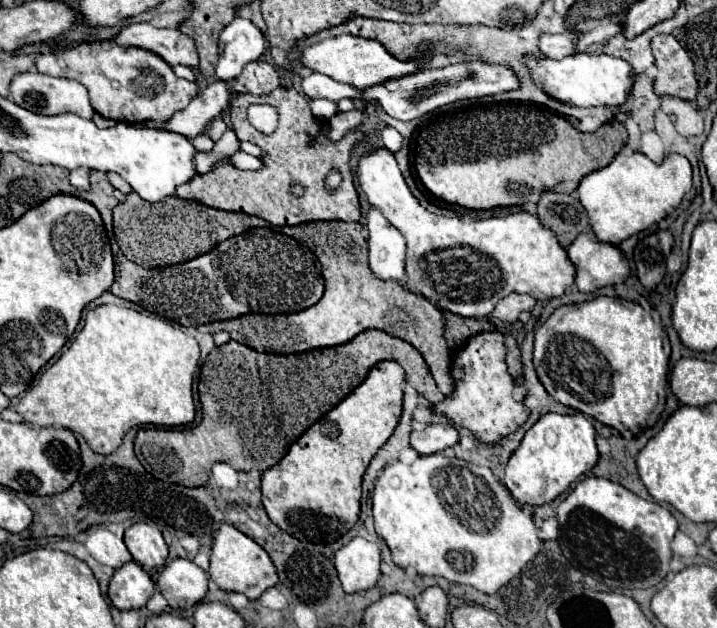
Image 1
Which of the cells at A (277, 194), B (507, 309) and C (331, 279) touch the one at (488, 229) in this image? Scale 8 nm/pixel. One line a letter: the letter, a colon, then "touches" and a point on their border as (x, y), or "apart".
A: touches (356, 183)
B: touches (512, 293)
C: touches (425, 298)

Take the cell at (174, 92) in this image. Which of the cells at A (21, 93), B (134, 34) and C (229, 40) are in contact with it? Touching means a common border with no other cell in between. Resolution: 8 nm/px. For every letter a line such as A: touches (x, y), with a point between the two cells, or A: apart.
A: touches (71, 79)
B: touches (144, 49)
C: apart

